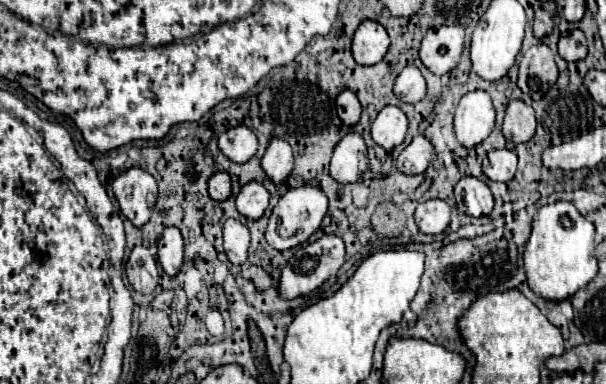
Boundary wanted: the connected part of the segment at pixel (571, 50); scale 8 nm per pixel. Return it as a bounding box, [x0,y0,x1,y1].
[558,30,586,62]

